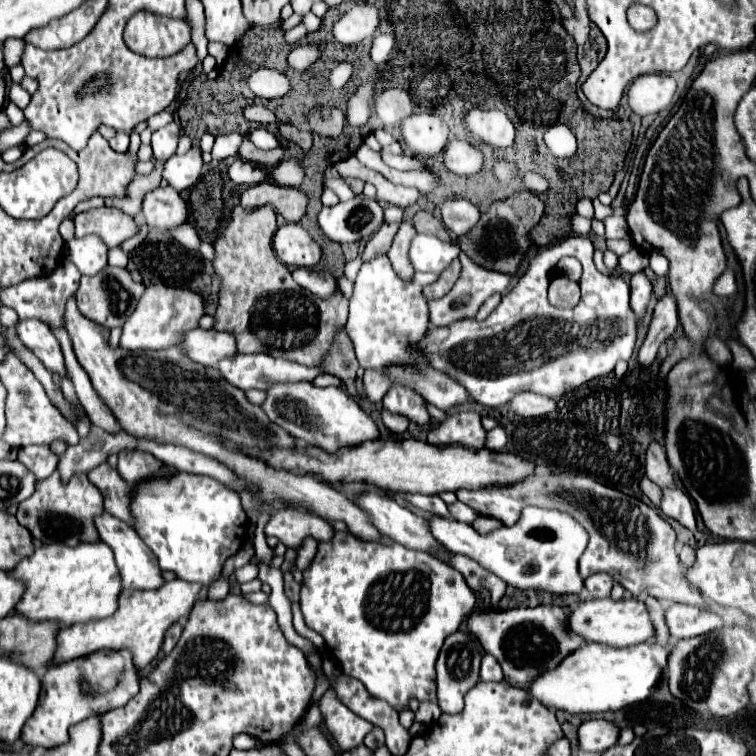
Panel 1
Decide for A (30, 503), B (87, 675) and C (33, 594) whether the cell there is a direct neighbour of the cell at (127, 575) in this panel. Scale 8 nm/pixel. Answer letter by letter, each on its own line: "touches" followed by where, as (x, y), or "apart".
A: touches (96, 527)
B: apart
C: touches (115, 562)

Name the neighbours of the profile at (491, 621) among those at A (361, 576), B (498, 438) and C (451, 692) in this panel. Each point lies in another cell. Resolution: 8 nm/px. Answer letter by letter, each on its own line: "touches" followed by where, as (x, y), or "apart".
A: touches (466, 617)
B: apart
C: touches (476, 638)

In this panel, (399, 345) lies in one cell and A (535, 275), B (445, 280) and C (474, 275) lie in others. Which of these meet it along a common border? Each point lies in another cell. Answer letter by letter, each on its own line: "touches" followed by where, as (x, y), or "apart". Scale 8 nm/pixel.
A: touches (422, 350)
B: touches (422, 294)
C: touches (428, 313)

